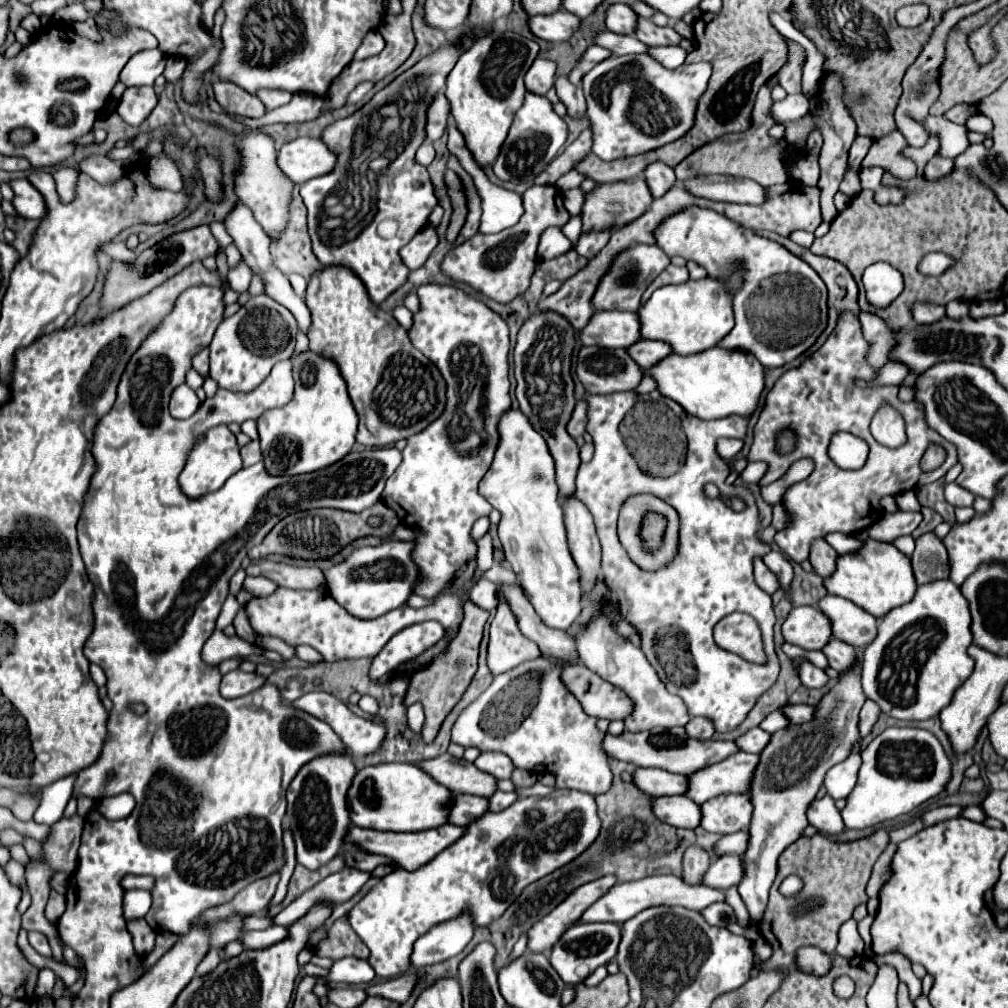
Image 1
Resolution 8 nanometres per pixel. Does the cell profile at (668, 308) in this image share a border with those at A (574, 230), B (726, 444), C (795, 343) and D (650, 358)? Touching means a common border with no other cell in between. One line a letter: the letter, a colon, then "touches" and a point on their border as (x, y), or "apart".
A: apart
B: apart
C: touches (732, 309)
D: touches (661, 341)

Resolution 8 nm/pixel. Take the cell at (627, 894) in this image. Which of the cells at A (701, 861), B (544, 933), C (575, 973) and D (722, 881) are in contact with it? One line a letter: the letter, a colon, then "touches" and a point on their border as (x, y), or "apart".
A: touches (688, 883)
B: touches (595, 901)
C: touches (599, 922)
D: touches (711, 887)

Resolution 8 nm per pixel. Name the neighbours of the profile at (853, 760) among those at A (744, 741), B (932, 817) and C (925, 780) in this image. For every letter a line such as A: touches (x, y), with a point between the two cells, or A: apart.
A: apart
B: apart
C: touches (856, 775)

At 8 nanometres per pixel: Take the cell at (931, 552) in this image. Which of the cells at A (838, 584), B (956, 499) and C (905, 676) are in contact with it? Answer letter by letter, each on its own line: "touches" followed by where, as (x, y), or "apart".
A: touches (913, 572)
B: apart
C: touches (932, 581)

